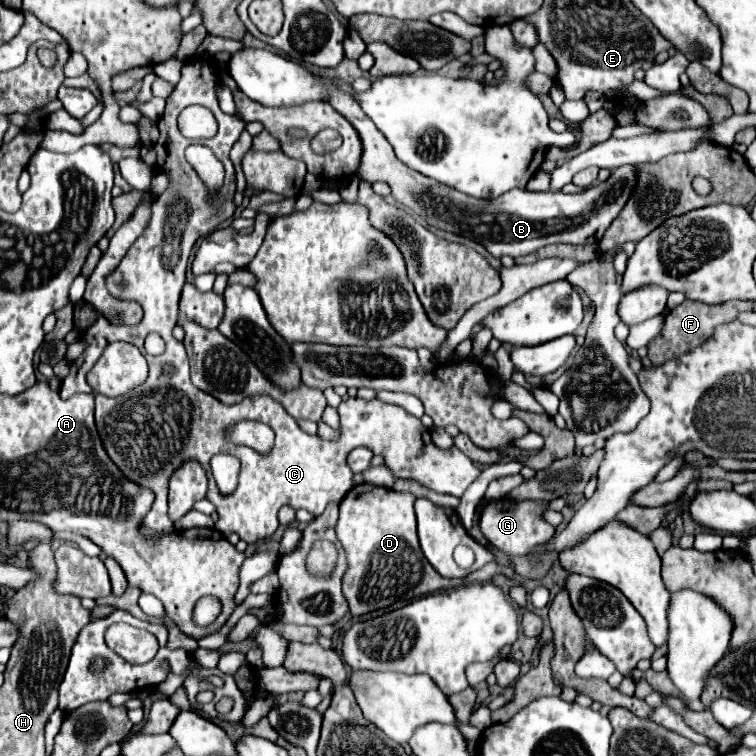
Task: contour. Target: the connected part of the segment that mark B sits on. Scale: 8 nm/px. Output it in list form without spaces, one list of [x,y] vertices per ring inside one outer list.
[[[334,91],[332,107],[342,113],[360,133],[364,153],[358,175],[364,181],[388,183],[392,197],[398,203],[410,207],[420,217],[428,219],[432,227],[446,229],[450,233],[458,233],[476,243],[482,243],[498,259],[504,255],[510,255],[514,259],[530,255],[550,243],[598,243],[604,231],[622,211],[636,185],[636,167],[624,165],[622,169],[612,171],[612,175],[604,183],[584,191],[582,195],[564,195],[562,191],[532,193],[526,189],[512,189],[496,199],[474,199],[404,165],[396,157],[392,145],[382,137],[376,125],[364,115],[360,105],[350,95]]]

